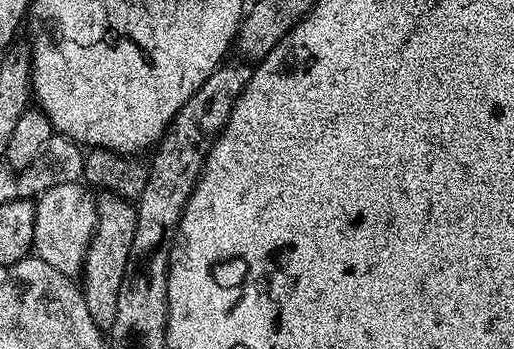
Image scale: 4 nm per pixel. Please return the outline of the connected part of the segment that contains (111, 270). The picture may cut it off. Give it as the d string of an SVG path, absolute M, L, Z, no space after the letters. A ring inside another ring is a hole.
M115 193L99 196L96 204L98 222L94 228L94 238L86 252L86 262L82 265L80 288L84 295L84 303L88 305L88 315L92 315L92 323L96 323L100 330L109 331L116 319L120 283L124 279L124 267L128 263L132 239L136 235L138 211L127 198L117 197Z

